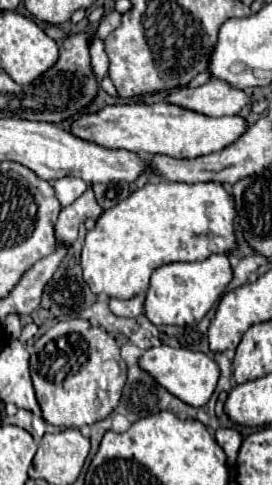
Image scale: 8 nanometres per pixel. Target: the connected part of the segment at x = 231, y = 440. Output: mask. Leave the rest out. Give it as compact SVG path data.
M218 428L216 434L214 434L214 438L216 438L218 446L226 452L228 466L230 468L236 468L236 460L240 450L240 444L242 444L242 436L234 428Z

